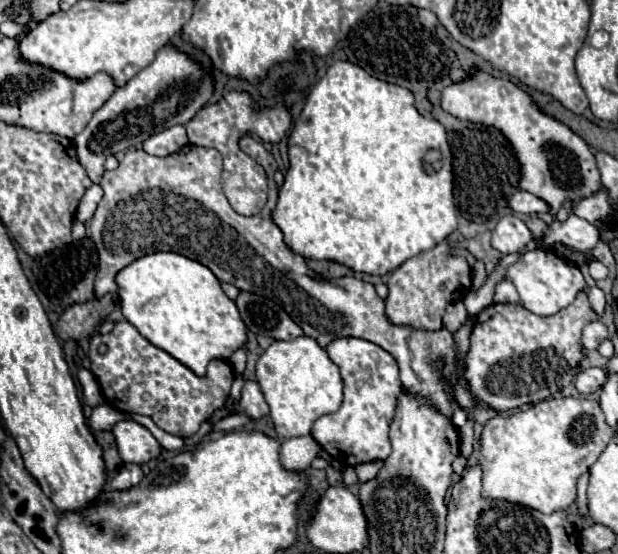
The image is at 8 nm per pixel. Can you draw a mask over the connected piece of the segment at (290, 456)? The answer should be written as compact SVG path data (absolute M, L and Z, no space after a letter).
M313 436L289 438L281 446L281 464L287 470L305 470L319 454L321 446L313 440Z

